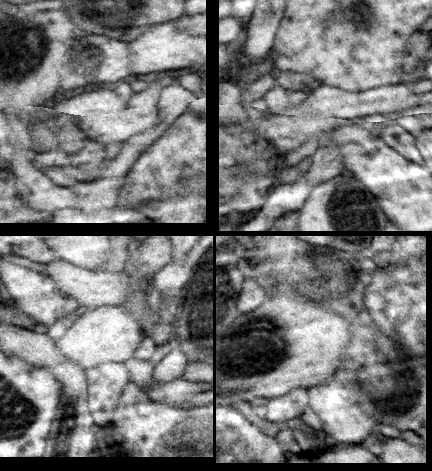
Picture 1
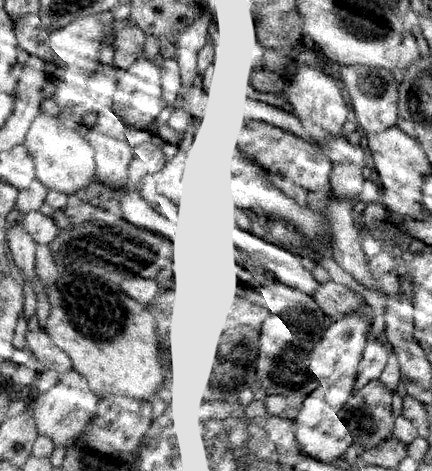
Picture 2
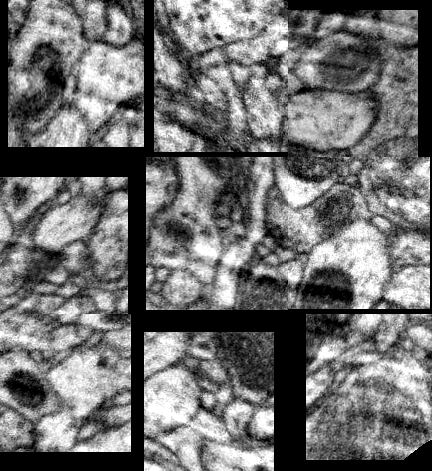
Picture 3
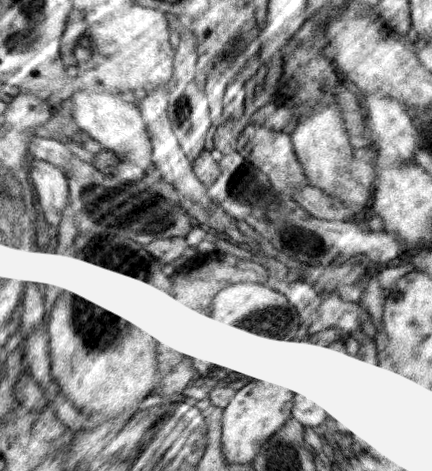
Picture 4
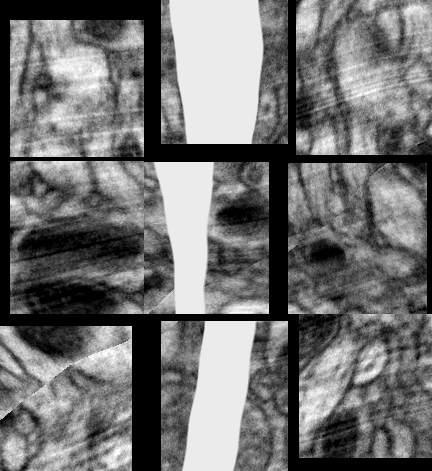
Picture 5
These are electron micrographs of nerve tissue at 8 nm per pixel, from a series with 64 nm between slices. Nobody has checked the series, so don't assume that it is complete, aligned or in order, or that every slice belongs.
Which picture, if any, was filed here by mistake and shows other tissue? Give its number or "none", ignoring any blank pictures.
none

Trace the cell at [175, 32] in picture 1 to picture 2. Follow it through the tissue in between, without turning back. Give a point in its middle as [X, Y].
[402, 167]

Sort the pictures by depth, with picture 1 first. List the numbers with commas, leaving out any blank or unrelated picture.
1, 2, 3, 5, 4

